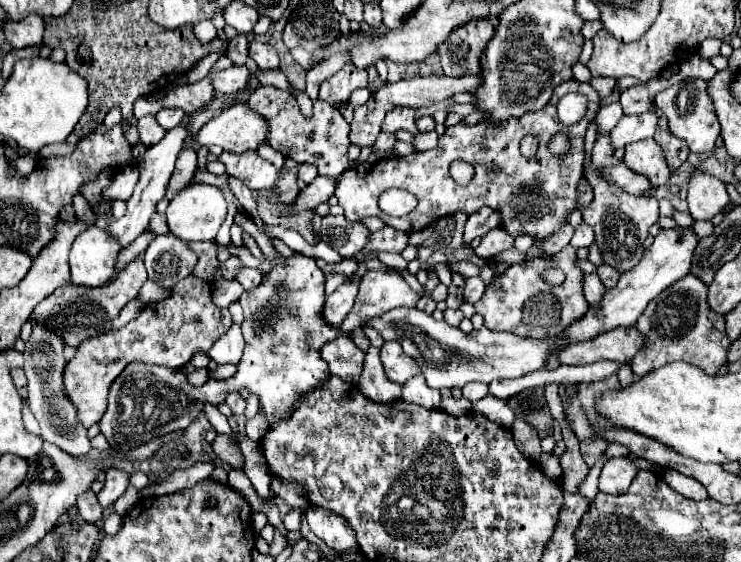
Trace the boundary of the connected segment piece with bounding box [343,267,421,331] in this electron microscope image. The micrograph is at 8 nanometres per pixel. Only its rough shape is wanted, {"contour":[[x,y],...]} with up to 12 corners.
{"contour":[[367,271],[345,331],[421,295],[399,271]]}

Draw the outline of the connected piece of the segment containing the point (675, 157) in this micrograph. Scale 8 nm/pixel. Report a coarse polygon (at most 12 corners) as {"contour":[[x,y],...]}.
{"contour":[[659,111],[655,141],[663,147],[671,171],[687,161],[687,143],[667,127],[667,117]]}

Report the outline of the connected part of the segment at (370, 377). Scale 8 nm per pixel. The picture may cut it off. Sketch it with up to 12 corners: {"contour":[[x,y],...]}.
{"contour":[[377,347],[365,355],[357,387],[375,403],[401,399],[387,379]]}

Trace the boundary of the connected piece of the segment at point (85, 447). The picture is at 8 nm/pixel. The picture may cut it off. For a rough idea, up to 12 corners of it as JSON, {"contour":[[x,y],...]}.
{"contour":[[31,323],[23,369],[41,437],[71,457],[93,449],[63,395],[63,339]]}

